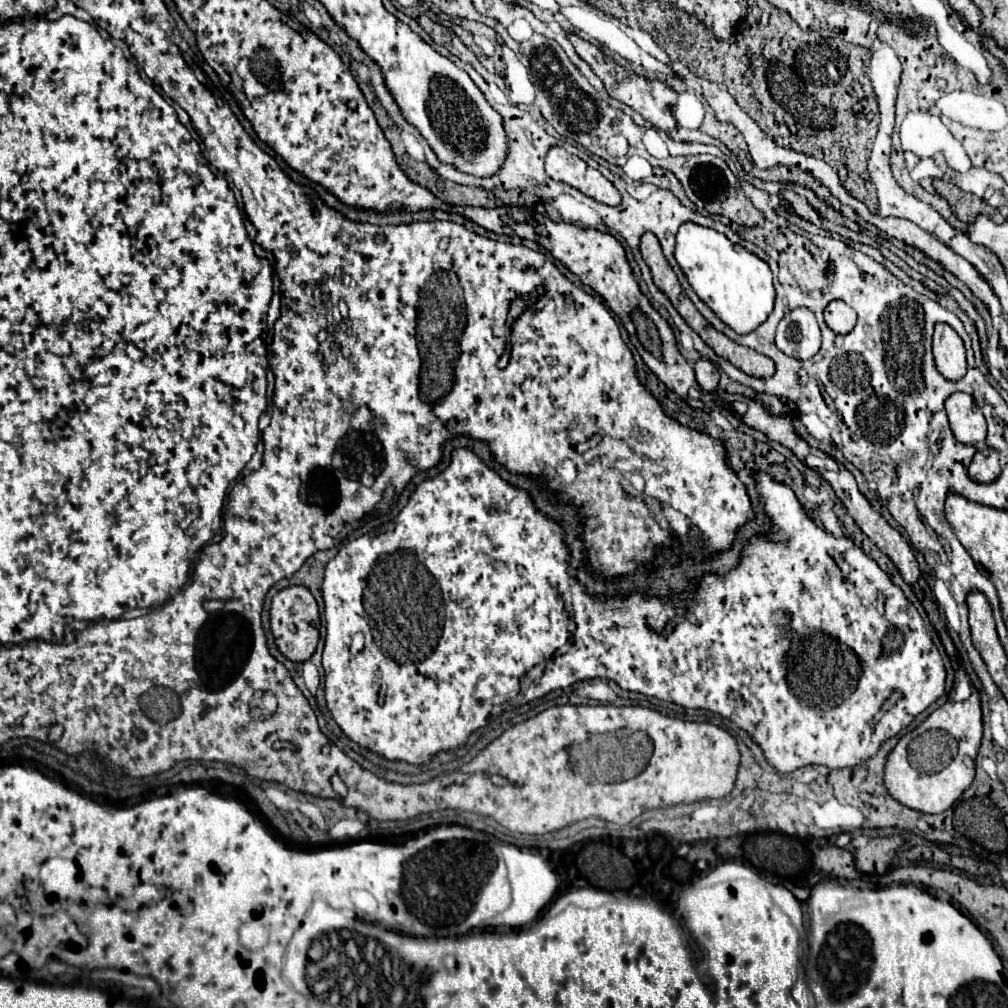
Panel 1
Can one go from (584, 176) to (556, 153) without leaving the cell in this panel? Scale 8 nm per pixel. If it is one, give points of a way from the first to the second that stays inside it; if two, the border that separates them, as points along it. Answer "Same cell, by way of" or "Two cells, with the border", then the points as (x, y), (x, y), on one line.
Same cell, by way of (567, 169)

